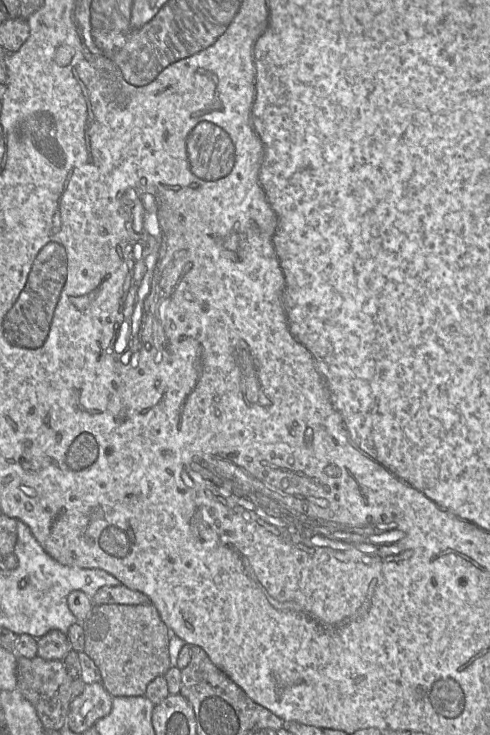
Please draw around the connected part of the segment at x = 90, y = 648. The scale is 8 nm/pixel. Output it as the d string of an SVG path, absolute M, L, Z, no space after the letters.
M103 604L93 606L82 623L84 652L101 674L101 683L112 697L143 696L147 685L171 667L170 630L152 604Z

